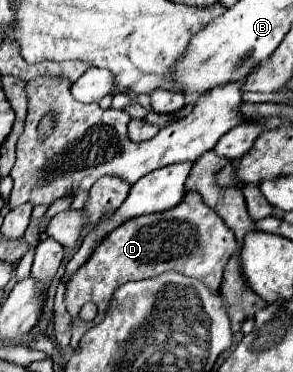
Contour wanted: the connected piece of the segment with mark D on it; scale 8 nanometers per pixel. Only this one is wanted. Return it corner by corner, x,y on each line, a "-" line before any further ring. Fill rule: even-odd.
189,190
183,200
169,212
137,216
123,222
97,244
89,260
77,272
73,272
69,282
65,284
65,306
67,312
73,316
71,346
77,348
81,336
105,318
111,294
121,284
129,280
153,278
167,270
175,270
185,276
203,280
211,290
219,290
225,264
235,250
237,242
233,232
219,218
219,214
203,202
201,194
197,194
195,190
-
87,302
97,304
97,316
91,322
79,320
79,310

